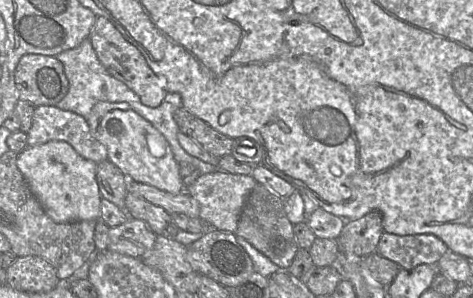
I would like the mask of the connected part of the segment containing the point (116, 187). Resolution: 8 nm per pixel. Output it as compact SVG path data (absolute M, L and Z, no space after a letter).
M105 160L96 166L96 180L101 197L127 214L125 200L128 178L121 170L109 160Z

